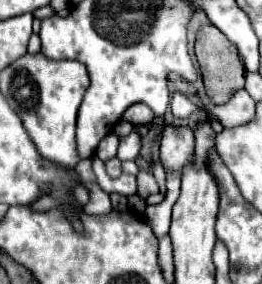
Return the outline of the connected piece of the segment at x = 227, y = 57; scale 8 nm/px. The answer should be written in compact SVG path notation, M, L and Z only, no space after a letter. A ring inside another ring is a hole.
M203 25L199 29L197 41L195 41L195 55L197 55L199 67L201 67L205 93L215 105L225 105L239 89L243 89L243 85L245 85L245 67L243 67L239 49L215 25Z

